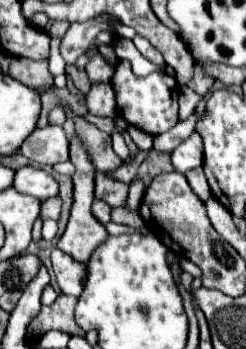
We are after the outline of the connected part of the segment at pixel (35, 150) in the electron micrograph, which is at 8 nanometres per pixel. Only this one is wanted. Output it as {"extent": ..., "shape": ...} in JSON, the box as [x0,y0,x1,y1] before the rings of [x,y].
{"extent":[20,125,68,165],"shape":[[[56,125],[34,129],[34,133],[30,133],[30,137],[22,143],[20,153],[40,165],[56,165],[60,161],[66,161],[68,141],[64,129]]]}

